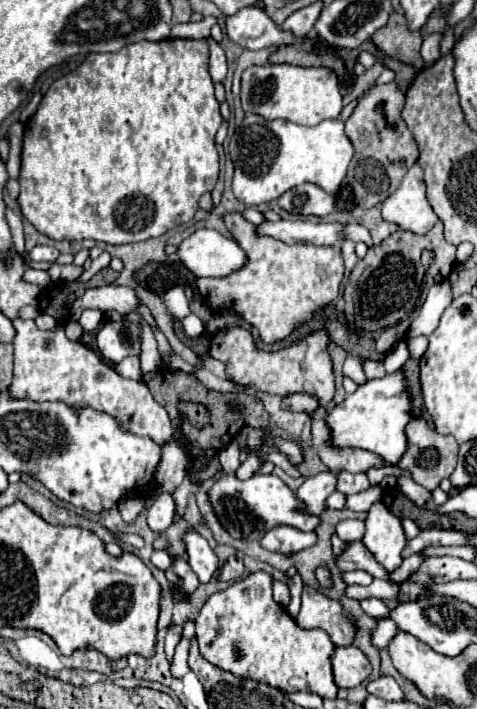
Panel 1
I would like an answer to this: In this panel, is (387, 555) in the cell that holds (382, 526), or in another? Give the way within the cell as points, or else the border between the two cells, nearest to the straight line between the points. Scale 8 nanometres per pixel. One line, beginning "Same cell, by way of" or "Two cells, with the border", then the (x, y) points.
Same cell, by way of (389, 542)

